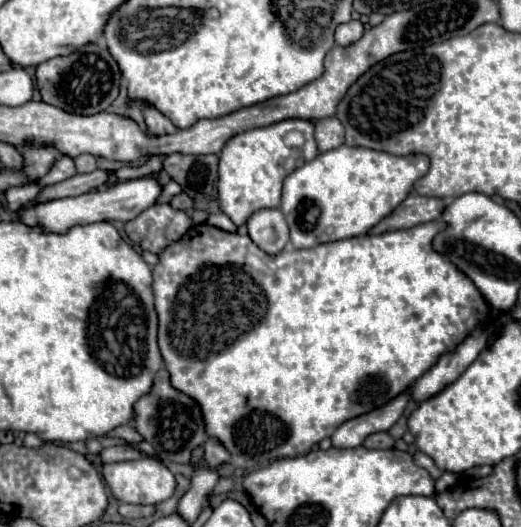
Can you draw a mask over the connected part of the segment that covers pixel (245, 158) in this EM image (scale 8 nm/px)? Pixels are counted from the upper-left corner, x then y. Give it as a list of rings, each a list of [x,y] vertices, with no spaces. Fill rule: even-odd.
[[[286,119],[230,137],[220,153],[220,169],[218,169],[220,209],[236,225],[244,225],[248,215],[254,213],[256,209],[280,207],[284,177],[298,165],[314,159],[316,155],[318,149],[314,139],[314,123],[308,119]]]

